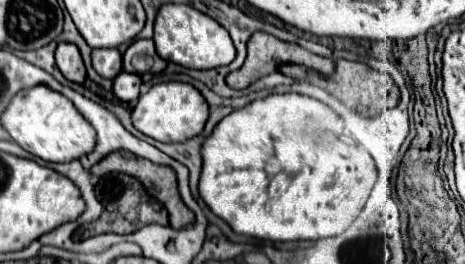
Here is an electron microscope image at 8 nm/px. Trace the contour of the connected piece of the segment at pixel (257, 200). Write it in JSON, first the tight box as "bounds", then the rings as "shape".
{"bounds":[198,93,378,241],"shape":[[[274,93],[274,95],[268,95],[264,99],[256,99],[242,109],[232,111],[214,127],[212,135],[208,135],[202,143],[202,175],[200,175],[200,185],[198,185],[200,197],[204,199],[204,203],[210,207],[210,211],[214,215],[224,219],[232,227],[234,233],[248,235],[248,237],[258,237],[258,239],[266,239],[266,241],[306,241],[306,239],[316,241],[316,239],[334,237],[334,235],[344,233],[360,215],[360,211],[362,211],[362,207],[364,207],[364,203],[366,203],[366,199],[376,183],[378,169],[374,165],[374,159],[360,145],[356,145],[348,137],[342,139],[338,135],[334,119],[336,119],[336,115],[328,105],[324,105],[312,97],[300,95],[300,93],[284,93],[284,95]]]}

